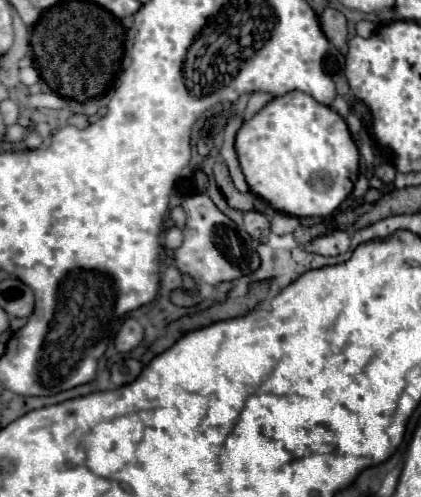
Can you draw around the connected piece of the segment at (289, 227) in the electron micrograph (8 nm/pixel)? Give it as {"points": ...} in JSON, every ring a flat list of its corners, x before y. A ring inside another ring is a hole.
{"points":[[277,212,275,218,271,220,271,230,275,234,291,234,297,226,299,226,299,218,283,214,283,212]]}

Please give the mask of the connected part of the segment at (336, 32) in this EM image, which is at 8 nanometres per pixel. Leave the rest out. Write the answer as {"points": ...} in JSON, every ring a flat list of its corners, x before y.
{"points":[[327,6,321,14,321,26,323,26,325,36,331,40,331,44,341,54,347,54,347,20,345,20,345,16,339,10]]}

